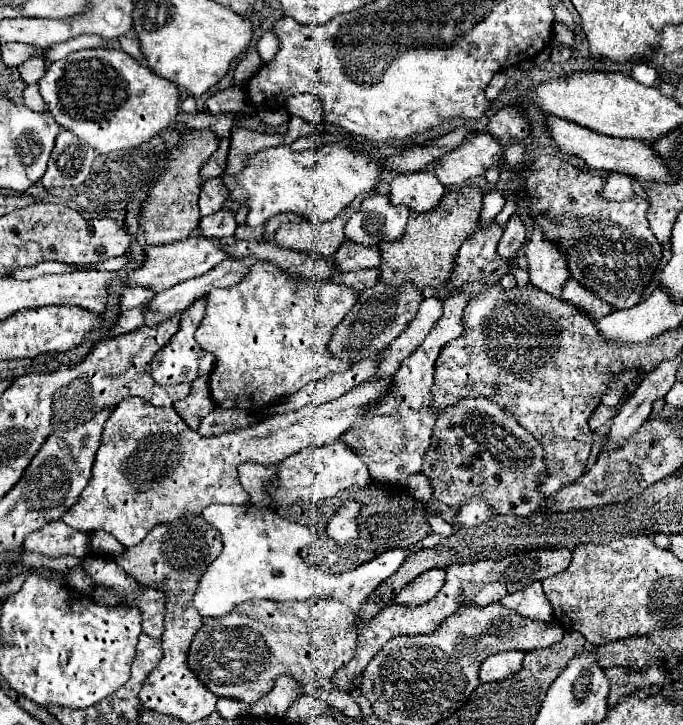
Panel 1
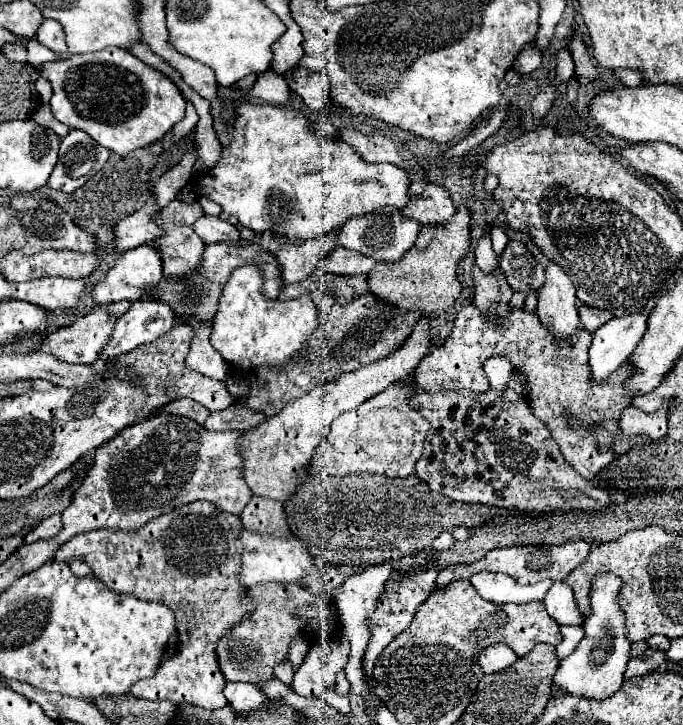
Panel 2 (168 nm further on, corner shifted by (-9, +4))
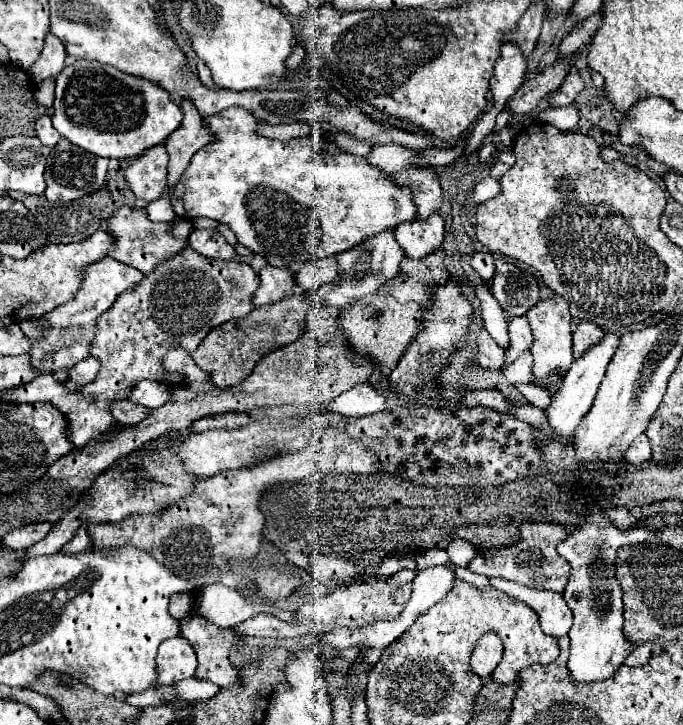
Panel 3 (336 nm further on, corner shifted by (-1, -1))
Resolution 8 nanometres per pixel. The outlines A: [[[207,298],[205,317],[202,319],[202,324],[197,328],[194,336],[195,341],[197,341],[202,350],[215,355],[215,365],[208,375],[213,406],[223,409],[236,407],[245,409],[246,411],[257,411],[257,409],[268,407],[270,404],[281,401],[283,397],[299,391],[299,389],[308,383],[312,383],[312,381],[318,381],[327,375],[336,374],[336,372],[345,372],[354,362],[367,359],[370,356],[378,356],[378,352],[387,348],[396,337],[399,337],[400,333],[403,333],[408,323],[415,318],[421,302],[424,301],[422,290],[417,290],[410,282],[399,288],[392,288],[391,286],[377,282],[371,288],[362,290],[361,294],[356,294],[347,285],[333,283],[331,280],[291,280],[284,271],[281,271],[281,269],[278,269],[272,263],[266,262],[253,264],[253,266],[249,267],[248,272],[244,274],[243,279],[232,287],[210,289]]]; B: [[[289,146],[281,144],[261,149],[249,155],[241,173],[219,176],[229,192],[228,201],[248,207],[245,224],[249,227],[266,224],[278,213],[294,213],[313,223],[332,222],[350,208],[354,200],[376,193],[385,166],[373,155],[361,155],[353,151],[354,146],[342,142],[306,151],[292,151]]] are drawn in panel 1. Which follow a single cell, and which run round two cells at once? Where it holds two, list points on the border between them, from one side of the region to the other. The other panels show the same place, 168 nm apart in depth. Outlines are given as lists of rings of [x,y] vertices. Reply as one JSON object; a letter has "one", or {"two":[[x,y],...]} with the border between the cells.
{"A":{"two":[[358,294],[354,303],[334,327],[326,345],[326,349],[336,358],[353,362]]},"B":"one"}

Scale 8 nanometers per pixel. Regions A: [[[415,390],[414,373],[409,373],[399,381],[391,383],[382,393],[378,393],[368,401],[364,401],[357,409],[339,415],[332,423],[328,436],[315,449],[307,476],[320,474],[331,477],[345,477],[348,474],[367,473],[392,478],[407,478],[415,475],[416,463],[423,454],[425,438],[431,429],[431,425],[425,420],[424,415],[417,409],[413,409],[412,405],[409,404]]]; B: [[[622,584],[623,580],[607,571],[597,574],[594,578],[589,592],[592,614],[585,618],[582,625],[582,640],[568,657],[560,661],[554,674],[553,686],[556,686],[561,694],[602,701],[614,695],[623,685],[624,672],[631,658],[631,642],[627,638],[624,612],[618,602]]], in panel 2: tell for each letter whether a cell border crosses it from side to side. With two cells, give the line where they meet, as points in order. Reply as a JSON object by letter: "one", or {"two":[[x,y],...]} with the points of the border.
{"A":"one","B":"one"}

